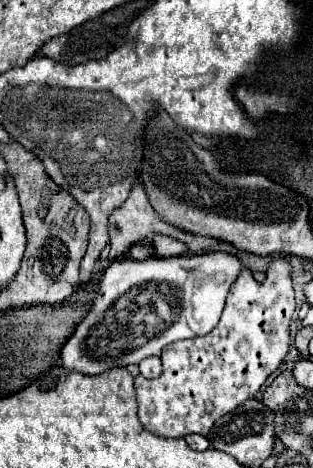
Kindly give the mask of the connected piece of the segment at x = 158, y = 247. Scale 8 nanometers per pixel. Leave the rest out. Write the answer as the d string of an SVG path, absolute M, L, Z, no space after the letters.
M156 235L154 239L148 241L152 251L154 251L154 257L174 257L174 255L184 255L188 251L188 247L168 235Z

